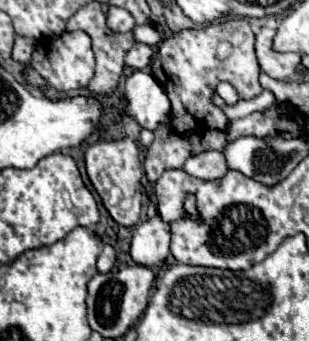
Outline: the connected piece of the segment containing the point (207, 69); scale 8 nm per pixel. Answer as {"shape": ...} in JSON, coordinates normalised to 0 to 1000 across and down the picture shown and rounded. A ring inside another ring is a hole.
{"shape":[[[738,59],[712,70],[680,70],[654,88],[589,88],[518,129],[505,164],[492,170],[492,217],[537,258],[544,284],[557,296],[550,326],[557,364],[518,370],[505,381],[505,405],[485,428],[485,452],[472,452],[466,469],[472,516],[498,551],[511,516],[531,499],[589,487],[608,457],[628,457],[654,440],[693,440],[725,428],[738,352],[680,299],[686,270],[712,235],[744,240],[764,258],[773,284],[790,293],[816,290],[848,270],[848,252],[835,240],[841,194],[822,158],[822,94],[803,59]],[[725,117],[738,117],[757,135],[757,152],[744,158],[738,176],[712,182],[699,170],[699,141]]]}

